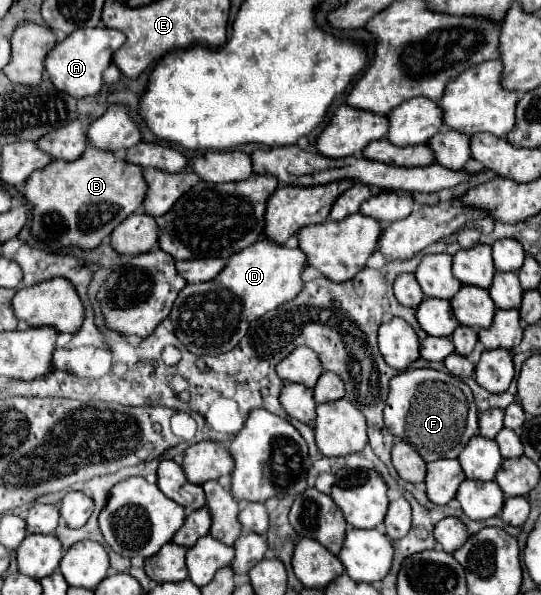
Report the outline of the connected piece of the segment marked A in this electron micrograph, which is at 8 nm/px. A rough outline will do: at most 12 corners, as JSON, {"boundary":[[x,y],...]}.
{"boundary":[[106,27],[76,29],[46,55],[56,89],[96,95],[126,41]]}

